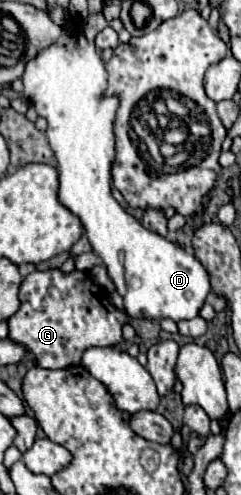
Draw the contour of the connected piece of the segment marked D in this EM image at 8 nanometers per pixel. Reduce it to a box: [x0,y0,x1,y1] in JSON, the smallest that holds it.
[21,18,211,322]

